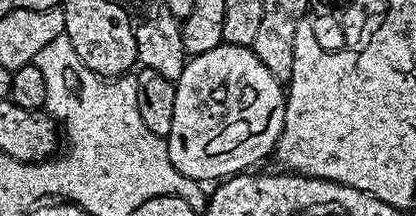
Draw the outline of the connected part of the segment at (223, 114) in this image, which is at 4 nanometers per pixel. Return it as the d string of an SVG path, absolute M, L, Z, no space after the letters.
M221 43L218 47L214 47L205 53L197 53L185 64L182 75L177 79L176 94L174 95L174 119L170 123L170 135L167 137L168 154L170 155L170 163L174 163L174 167L178 167L178 171L182 171L182 175L186 175L190 179L201 183L219 182L221 179L227 179L233 175L239 175L245 171L251 170L251 165L256 165L264 156L271 154L276 148L278 139L282 135L282 127L284 126L284 107L286 104L286 89L281 82L276 81L266 67L262 67L262 63L252 54L251 48L242 45L225 45Z

